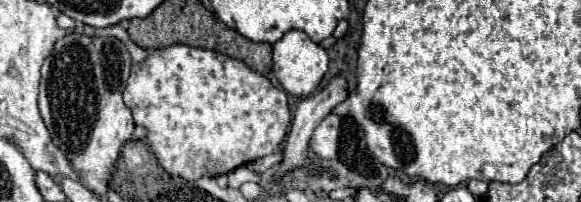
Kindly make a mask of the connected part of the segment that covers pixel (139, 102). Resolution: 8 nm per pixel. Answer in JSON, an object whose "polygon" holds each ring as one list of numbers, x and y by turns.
{"polygon":[[171,45,149,51,145,61,131,67,123,99,131,109,135,123,147,129,145,143,157,155,161,167,169,171,169,175,179,175,187,181,195,181,203,175,215,177,229,173,243,163,279,151,291,125,291,111,283,89,275,87,269,79,249,69,239,59,189,45]]}

